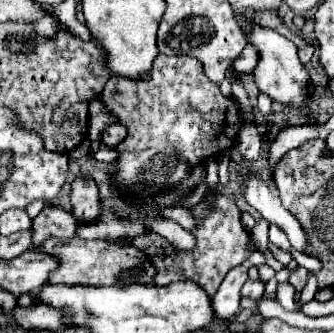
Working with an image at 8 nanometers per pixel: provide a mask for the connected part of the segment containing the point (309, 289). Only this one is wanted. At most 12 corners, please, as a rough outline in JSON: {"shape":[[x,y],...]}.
{"shape":[[310,274],[300,292],[298,304],[306,304],[316,294],[316,280]]}

